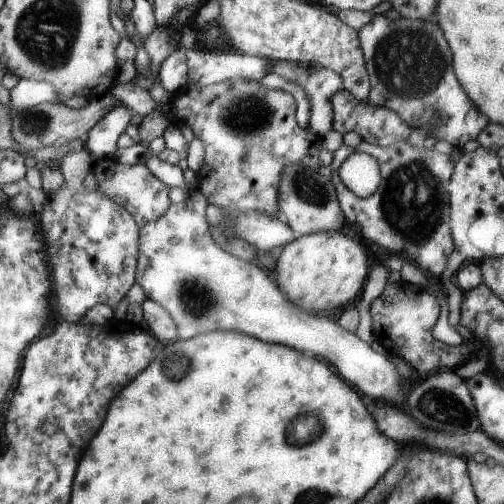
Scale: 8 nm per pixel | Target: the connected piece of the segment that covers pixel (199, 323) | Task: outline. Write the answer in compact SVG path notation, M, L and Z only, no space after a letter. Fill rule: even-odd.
M197 192L197 194L186 196L186 200L182 200L180 204L171 204L169 211L167 211L165 216L162 216L161 219L140 226L141 254L138 260L136 283L144 290L147 299L160 304L163 308L168 310L168 313L174 320L174 324L176 324L179 340L193 339L193 337L198 334L216 330L236 330L236 332L258 338L268 343L282 344L289 348L296 348L299 352L304 352L307 355L322 356L327 363L334 364L334 367L338 368L338 372L342 374L343 380L349 381L350 384L358 388L358 391L362 392L365 397L368 396L368 400L374 398L374 400L390 402L390 404L402 404L402 402L404 402L404 394L402 394L402 392L404 392L406 388L404 388L403 379L398 375L393 364L387 359L388 355L382 356L382 354L374 352L371 346L360 340L354 333L349 332L346 328L341 328L335 317L324 316L320 313L309 314L308 312L304 312L304 310L298 308L298 304L290 300L282 290L278 290L278 284L274 284L274 282L266 276L266 272L264 272L262 268L254 266L254 262L244 262L240 257L234 256L232 252L226 252L213 236L212 226L210 226L209 222L206 220L207 211L208 198L206 198L202 192Z

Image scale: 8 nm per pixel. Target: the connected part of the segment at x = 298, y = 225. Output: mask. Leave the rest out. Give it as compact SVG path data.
M290 164L281 176L278 212L291 230L300 235L312 232L338 231L347 219L340 210L334 182L306 164Z

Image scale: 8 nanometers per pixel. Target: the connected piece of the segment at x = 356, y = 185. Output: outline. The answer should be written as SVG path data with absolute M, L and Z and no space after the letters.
M353 152L339 168L346 188L358 198L369 198L381 182L380 166L370 154Z

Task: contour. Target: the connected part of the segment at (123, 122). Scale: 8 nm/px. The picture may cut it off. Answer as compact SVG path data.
M118 104L90 133L88 149L100 161L111 160L119 150L119 142L134 114L126 104Z

